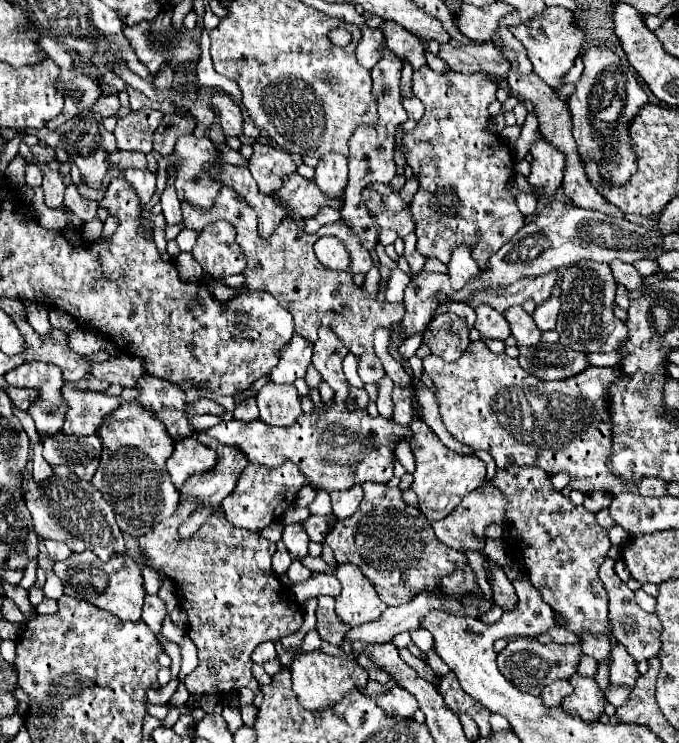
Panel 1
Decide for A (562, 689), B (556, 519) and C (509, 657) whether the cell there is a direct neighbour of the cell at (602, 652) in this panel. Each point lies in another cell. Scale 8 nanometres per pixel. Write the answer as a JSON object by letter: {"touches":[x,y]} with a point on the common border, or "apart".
{"A":"apart","B":{"touches":[593,635]},"C":{"touches":[581,647]}}

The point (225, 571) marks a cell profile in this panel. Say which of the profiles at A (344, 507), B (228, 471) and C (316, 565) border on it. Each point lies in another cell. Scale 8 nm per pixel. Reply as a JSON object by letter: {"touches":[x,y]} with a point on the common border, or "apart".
{"A":"apart","B":{"touches":[193,514]},"C":"apart"}

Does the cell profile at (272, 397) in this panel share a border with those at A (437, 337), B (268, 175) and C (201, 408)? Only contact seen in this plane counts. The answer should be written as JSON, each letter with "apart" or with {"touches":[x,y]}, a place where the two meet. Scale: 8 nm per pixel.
{"A":"apart","B":"apart","C":"apart"}

